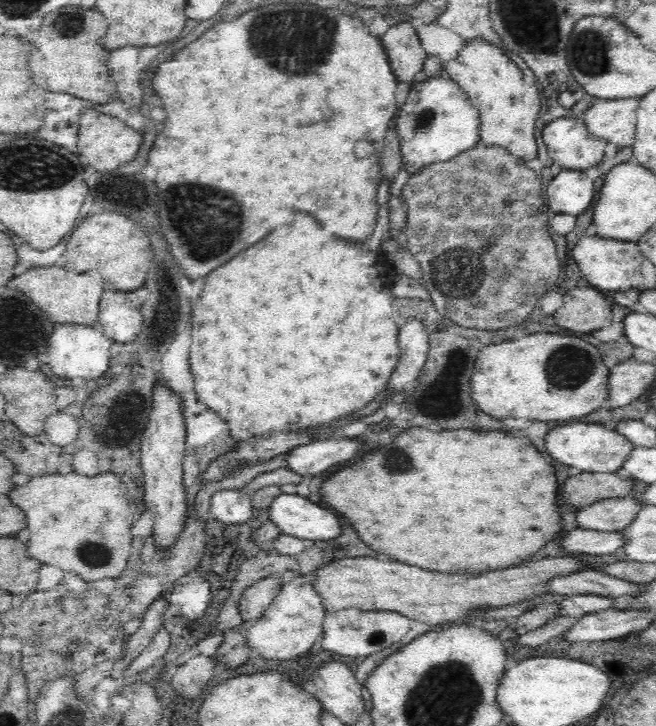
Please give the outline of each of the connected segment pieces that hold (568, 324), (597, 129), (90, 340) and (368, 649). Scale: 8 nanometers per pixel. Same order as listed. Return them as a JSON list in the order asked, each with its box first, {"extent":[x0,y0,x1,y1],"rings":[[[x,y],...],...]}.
[{"extent":[554,286,612,334],"rings":[[[592,286],[567,290],[563,294],[563,305],[554,311],[555,324],[576,334],[602,329],[612,323],[611,303]]]},{"extent":[582,97,638,147],"rings":[[[638,97],[599,99],[582,113],[589,135],[619,147],[634,144],[637,131]]]},{"extent":[48,324,114,379],"rings":[[[62,324],[56,326],[50,340],[48,340],[48,364],[54,374],[64,379],[73,379],[76,376],[82,378],[98,378],[100,374],[104,374],[108,368],[109,360],[112,357],[112,344],[114,340],[108,338],[103,331],[92,328],[91,325],[82,324]]]},{"extent":[322,609,410,656],"rings":[[[358,609],[328,612],[322,623],[322,652],[342,656],[370,656],[400,642],[410,632],[410,619],[392,611],[362,611]]]}]

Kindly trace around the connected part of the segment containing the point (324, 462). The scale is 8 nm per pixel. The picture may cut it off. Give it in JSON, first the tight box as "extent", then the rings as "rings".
{"extent":[283,440,358,478],"rings":[[[316,440],[287,451],[283,456],[286,465],[283,468],[309,478],[350,460],[356,450],[358,442],[354,440]]]}

